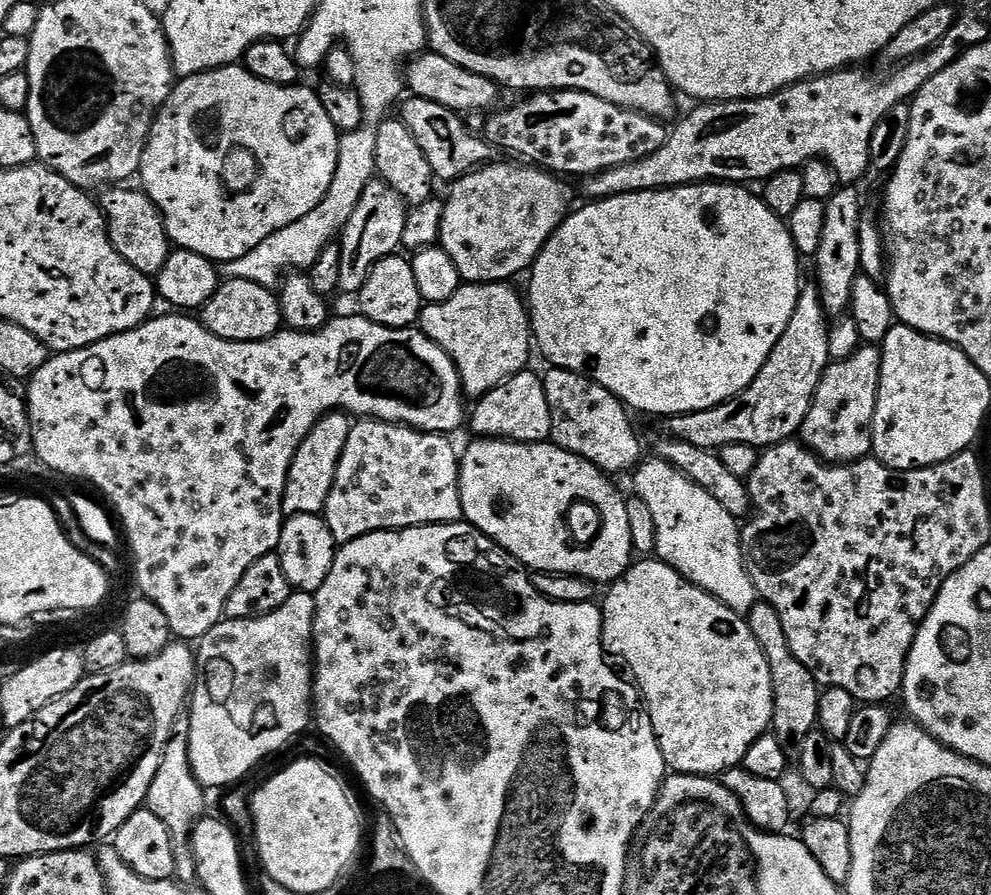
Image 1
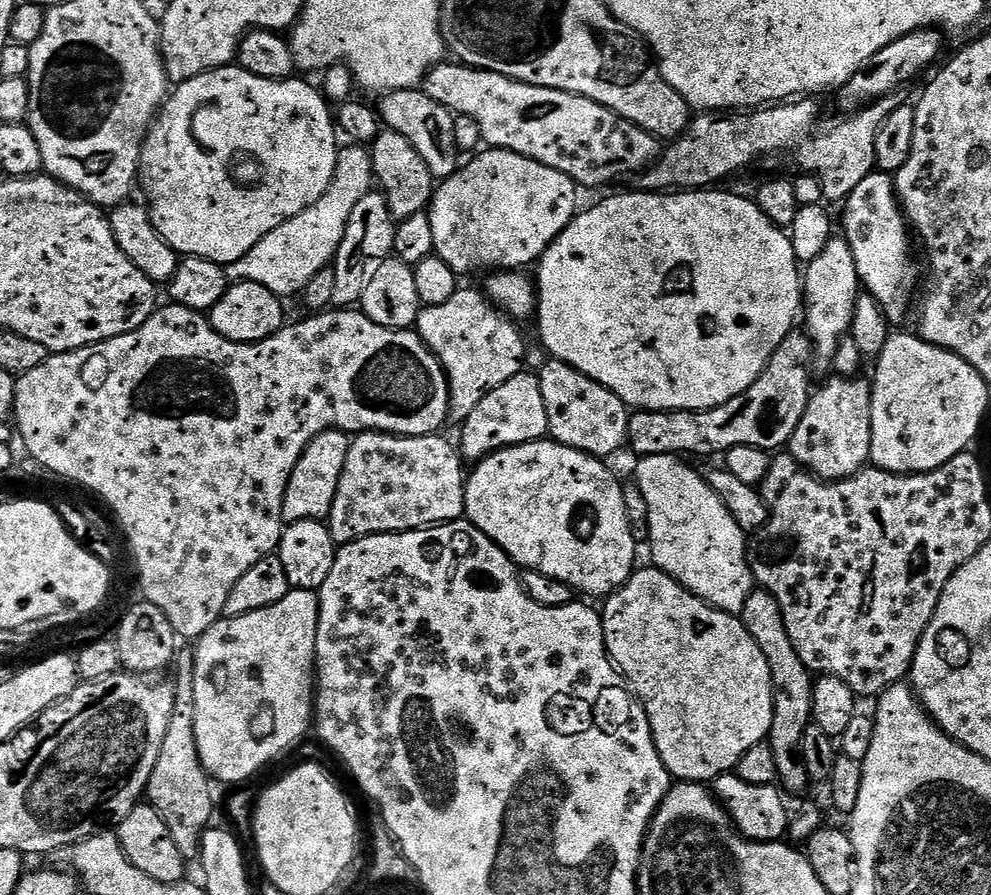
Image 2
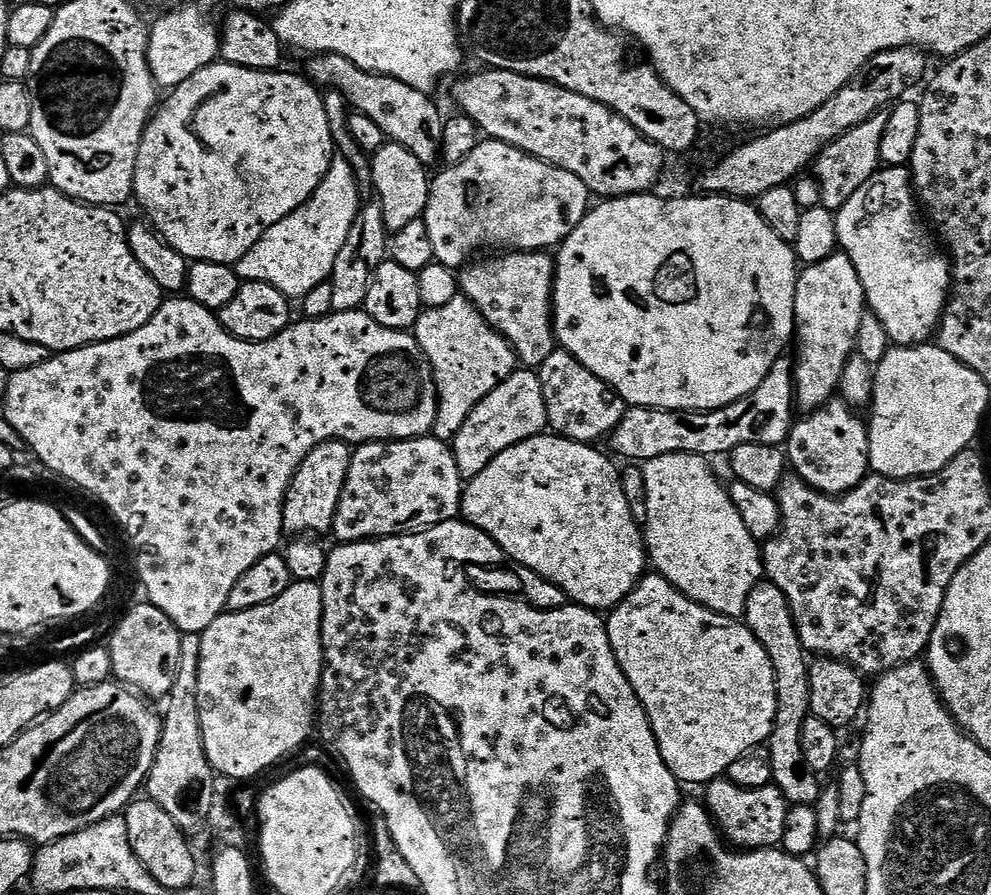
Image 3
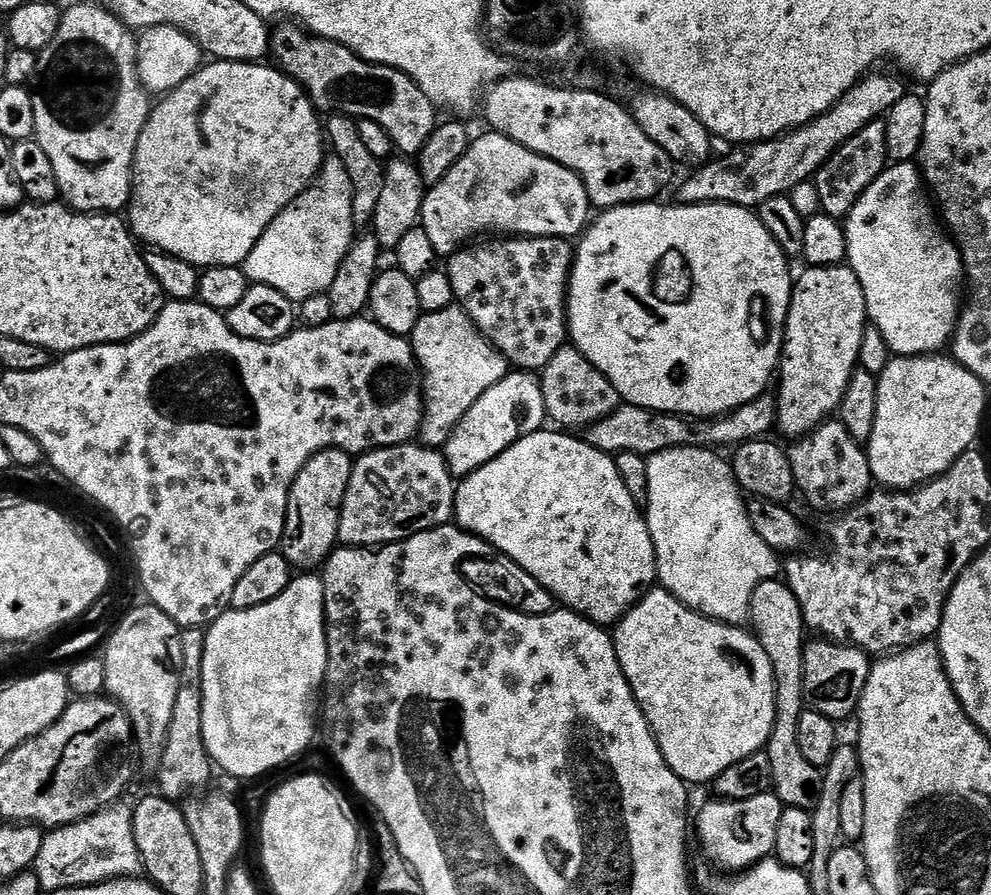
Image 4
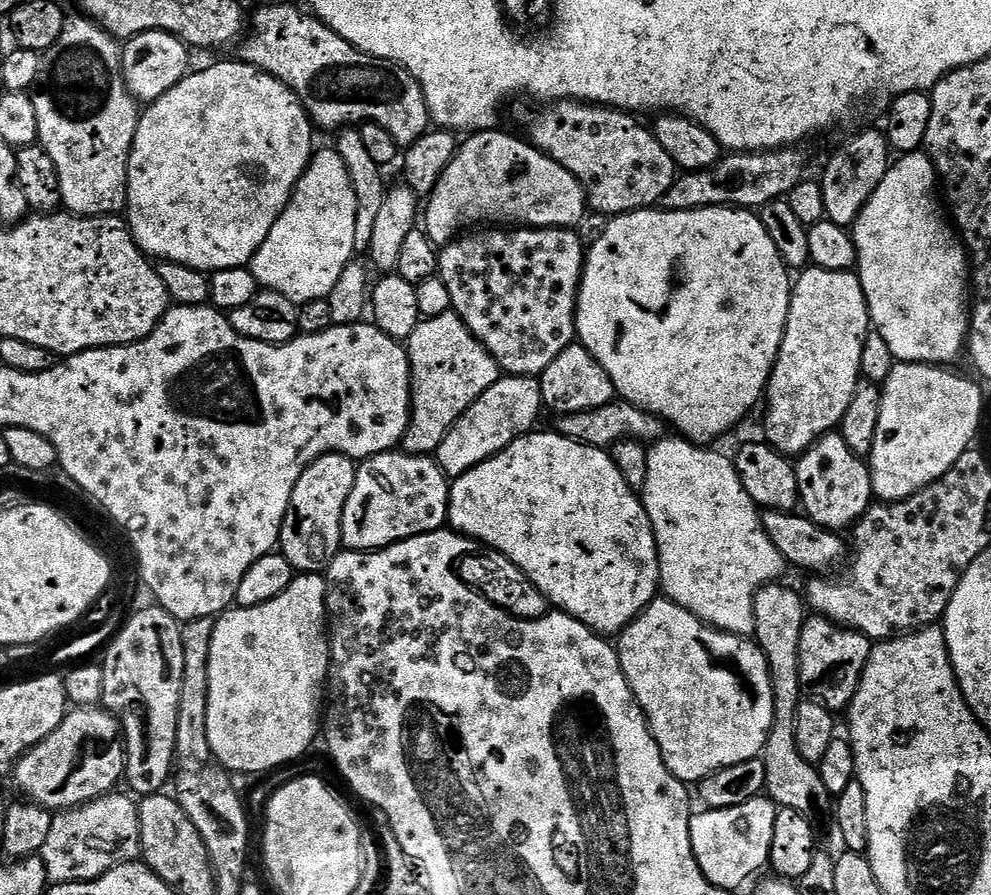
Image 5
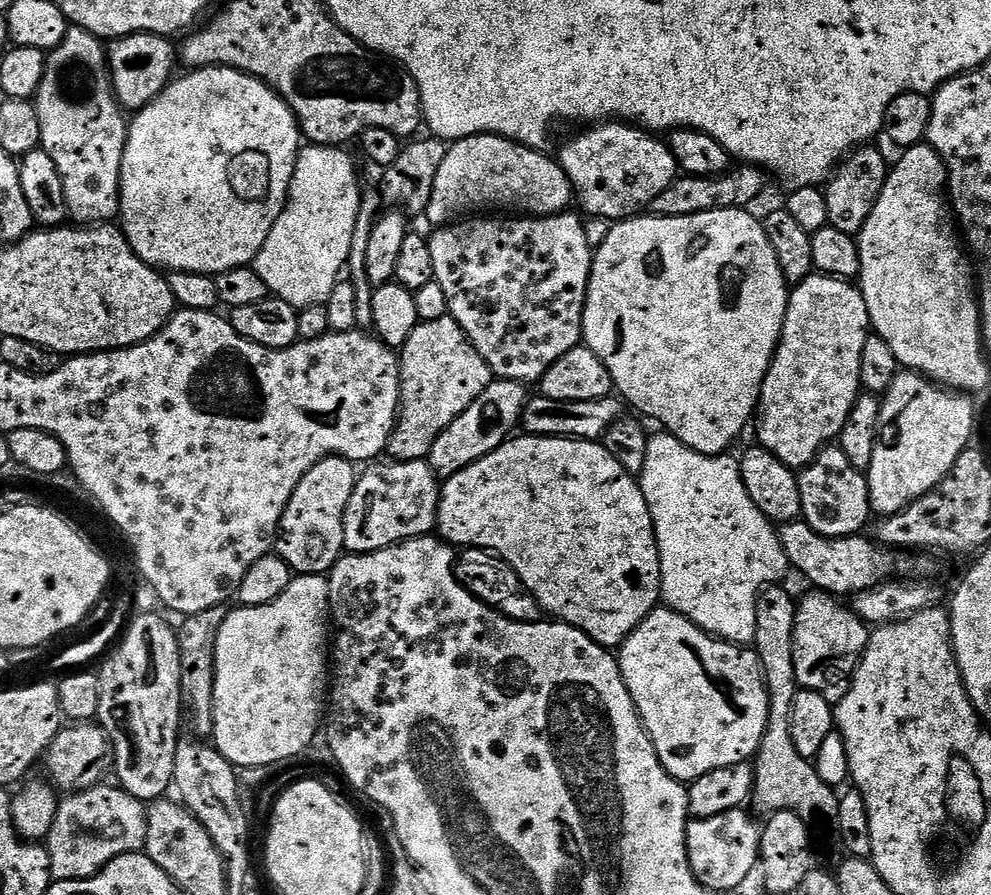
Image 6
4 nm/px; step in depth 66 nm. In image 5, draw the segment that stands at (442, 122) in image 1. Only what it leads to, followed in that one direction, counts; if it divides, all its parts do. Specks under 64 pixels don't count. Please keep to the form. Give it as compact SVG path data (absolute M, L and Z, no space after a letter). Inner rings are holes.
M268 4L265 8L258 9L253 16L251 13L250 27L239 48L238 56L243 63L253 64L258 70L278 78L278 82L282 82L296 95L304 111L308 113L308 119L317 129L339 130L345 126L377 124L390 134L390 138L394 138L398 146L418 142L418 138L422 138L425 132L429 131L430 117L422 86L418 86L418 82L405 68L398 68L394 64L359 52L346 42L346 38L334 34L334 30L330 30L303 7Z

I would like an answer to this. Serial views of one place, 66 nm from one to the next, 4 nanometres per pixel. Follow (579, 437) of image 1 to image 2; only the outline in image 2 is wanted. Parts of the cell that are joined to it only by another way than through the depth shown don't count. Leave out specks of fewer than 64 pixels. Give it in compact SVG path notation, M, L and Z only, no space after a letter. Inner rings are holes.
M549 359L547 363L544 369L539 369L538 375L548 414L548 436L562 446L570 446L597 458L609 458L608 456L614 455L620 447L623 449L628 443L628 427L632 417L632 412L624 400L566 362Z

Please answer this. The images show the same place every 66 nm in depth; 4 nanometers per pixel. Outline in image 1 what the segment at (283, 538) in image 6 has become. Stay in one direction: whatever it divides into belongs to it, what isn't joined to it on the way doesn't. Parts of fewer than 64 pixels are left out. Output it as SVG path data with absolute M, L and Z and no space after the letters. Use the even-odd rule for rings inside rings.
M330 412L316 423L314 430L306 434L302 446L298 446L298 454L294 454L294 462L286 478L284 491L284 515L314 515L323 513L326 498L330 498L330 490L334 486L334 474L338 474L338 462L342 458L342 450L346 450L346 438L350 438L353 421L345 413Z

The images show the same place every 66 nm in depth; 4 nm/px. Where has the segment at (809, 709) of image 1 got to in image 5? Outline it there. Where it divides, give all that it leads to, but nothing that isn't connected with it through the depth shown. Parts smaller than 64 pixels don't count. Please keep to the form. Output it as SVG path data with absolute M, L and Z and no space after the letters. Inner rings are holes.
M777 582L774 584L764 584L758 591L756 591L756 597L754 598L754 622L756 623L756 634L754 637L755 643L760 645L762 654L766 658L768 663L768 669L770 670L770 678L772 679L772 689L774 690L774 722L772 723L772 729L768 735L768 741L764 747L762 753L762 759L766 766L766 784L764 786L764 792L769 800L773 800L780 808L789 808L795 812L801 812L803 816L809 818L816 818L816 815L823 810L824 807L829 807L830 795L826 790L826 786L823 785L822 778L819 776L819 770L817 765L806 762L806 758L802 758L802 754L798 754L798 746L796 745L796 708L802 703L802 693L800 690L800 655L798 654L798 642L800 641L800 635L802 634L802 626L806 619L806 604L800 596L792 588L787 588L784 582Z

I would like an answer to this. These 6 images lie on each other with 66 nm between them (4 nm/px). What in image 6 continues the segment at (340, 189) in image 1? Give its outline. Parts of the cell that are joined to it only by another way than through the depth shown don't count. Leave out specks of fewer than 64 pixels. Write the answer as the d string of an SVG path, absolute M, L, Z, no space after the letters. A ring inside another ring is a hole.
M309 143L301 147L294 166L288 200L284 203L282 214L278 214L278 222L274 222L274 230L270 230L270 235L266 237L254 261L258 278L266 282L269 293L275 299L285 300L291 308L297 310L315 304L327 305L348 262L354 226L358 222L362 187L356 178L356 168L344 151L343 147L327 144Z

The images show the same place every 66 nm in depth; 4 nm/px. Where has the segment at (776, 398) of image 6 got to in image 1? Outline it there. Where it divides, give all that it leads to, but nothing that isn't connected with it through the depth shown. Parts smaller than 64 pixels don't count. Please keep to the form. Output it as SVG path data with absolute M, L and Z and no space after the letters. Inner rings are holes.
M852 186L841 187L833 193L832 199L826 204L828 227L824 229L824 241L816 251L816 278L820 289L820 297L824 310L829 317L840 318L849 311L852 303L852 291L857 276L861 275L860 267L860 196Z

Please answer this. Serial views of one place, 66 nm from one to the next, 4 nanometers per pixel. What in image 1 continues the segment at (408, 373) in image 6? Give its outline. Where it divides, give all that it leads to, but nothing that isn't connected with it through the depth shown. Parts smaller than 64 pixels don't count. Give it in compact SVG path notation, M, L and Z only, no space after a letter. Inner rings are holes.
M508 282L499 284L470 284L461 283L460 289L446 302L437 304L424 304L420 309L418 327L425 332L434 343L444 351L454 362L460 375L460 387L463 395L468 398L479 398L494 390L499 384L512 380L519 372L529 367L528 359L534 352L534 337L532 335L532 322L526 307L526 300L512 289Z

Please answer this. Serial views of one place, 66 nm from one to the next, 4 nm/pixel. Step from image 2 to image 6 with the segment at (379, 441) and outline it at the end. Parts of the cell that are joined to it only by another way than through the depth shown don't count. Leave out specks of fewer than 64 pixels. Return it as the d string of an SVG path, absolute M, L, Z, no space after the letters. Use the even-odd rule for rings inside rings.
M427 459L372 462L359 473L344 515L344 546L349 553L377 552L407 540L417 540L436 528L441 481Z

